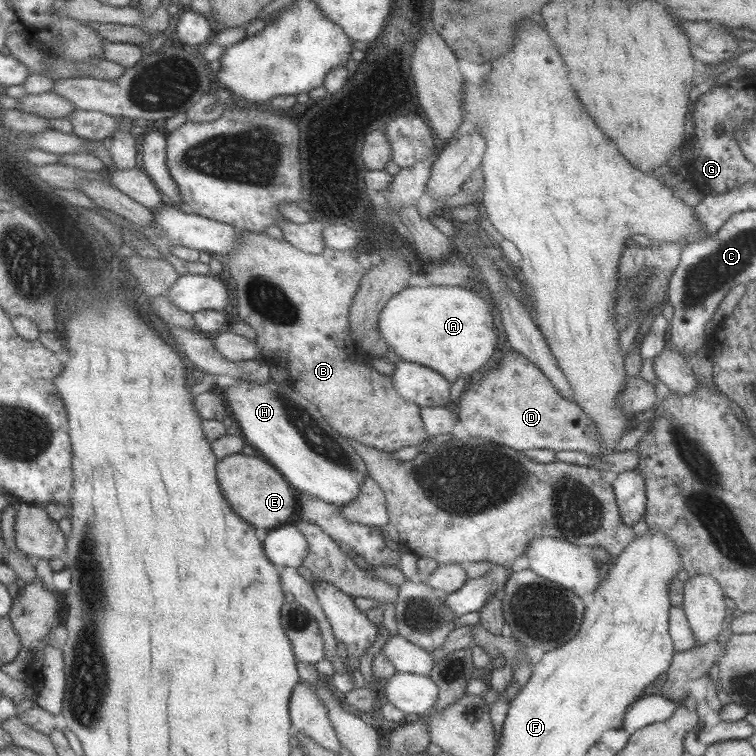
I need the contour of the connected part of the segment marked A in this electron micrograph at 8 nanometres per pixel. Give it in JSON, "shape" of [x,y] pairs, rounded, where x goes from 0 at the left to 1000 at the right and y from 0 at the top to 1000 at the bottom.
{"shape":[[[538,378],[529,385],[521,385],[519,390],[520,396],[509,405],[503,421],[503,438],[530,478],[570,485],[587,496],[595,507],[604,500],[620,503],[647,481],[664,447],[651,401],[647,402],[644,397],[634,394],[630,388],[611,378]]]}

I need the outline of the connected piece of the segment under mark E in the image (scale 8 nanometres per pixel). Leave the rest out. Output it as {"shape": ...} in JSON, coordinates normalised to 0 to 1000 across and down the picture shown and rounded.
{"shape":[[[308,601],[292,608],[287,622],[292,646],[307,673],[339,698],[351,698],[354,704],[368,700],[393,677],[393,647],[353,607]]]}

